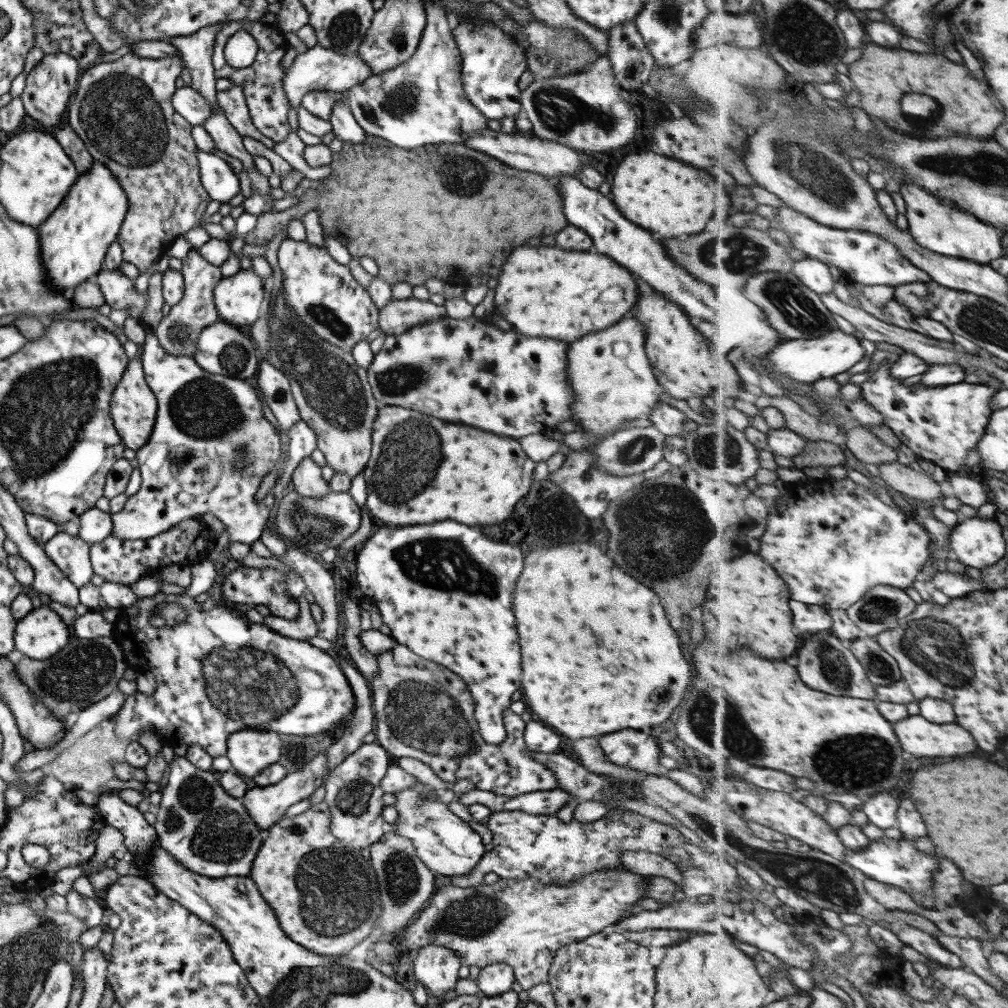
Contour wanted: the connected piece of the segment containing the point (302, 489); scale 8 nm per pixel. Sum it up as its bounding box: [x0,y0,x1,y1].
[290,457,329,497]

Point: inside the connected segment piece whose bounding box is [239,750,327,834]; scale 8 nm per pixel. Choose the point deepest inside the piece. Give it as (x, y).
(266, 805)

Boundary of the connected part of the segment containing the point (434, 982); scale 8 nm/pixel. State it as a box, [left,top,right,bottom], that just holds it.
[413,946,461,1006]

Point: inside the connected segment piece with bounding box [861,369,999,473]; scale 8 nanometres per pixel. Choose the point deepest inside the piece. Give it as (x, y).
(942, 424)

